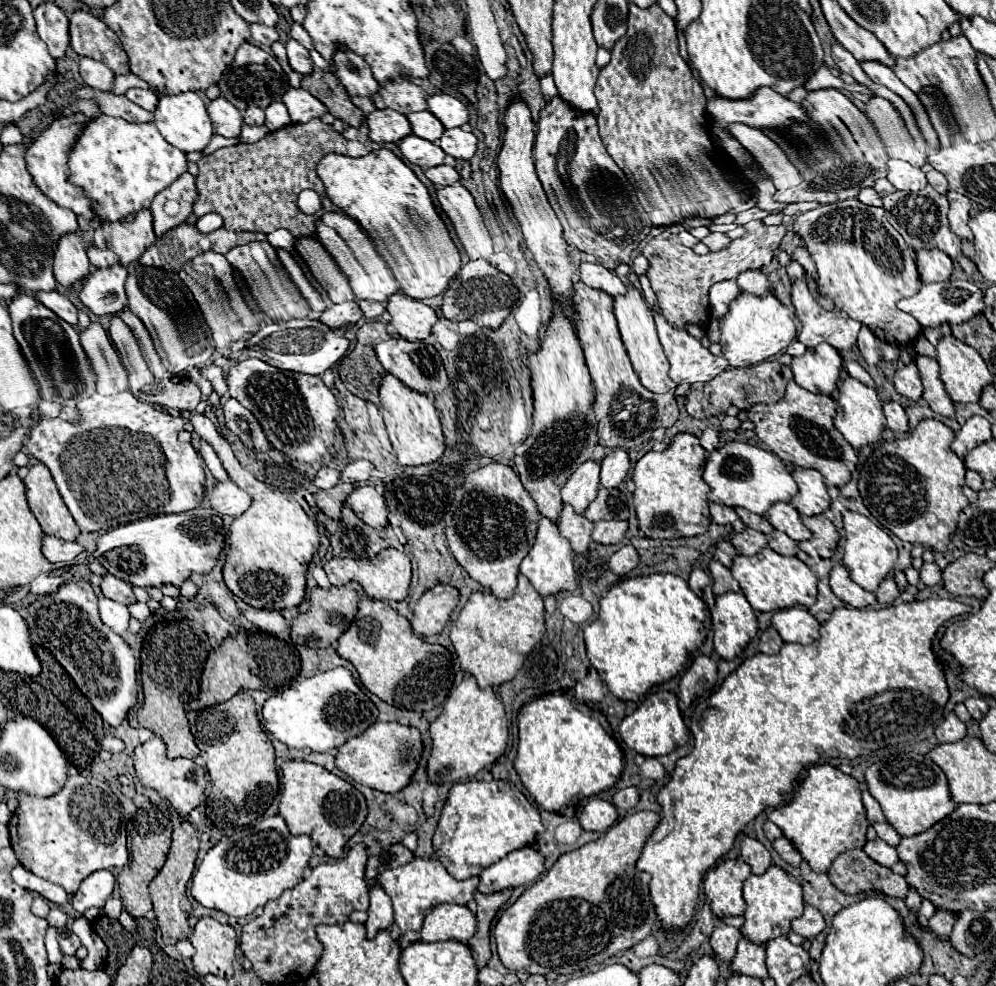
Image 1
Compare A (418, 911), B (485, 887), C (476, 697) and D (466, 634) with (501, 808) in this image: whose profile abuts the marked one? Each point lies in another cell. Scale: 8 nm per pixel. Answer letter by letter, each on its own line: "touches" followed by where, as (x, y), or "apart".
A: touches (451, 874)
B: touches (505, 855)
C: touches (464, 780)
D: apart

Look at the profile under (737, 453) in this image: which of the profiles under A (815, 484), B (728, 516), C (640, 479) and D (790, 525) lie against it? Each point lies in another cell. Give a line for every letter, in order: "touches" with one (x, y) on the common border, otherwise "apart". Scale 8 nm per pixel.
A: touches (795, 483)
B: touches (723, 504)
C: touches (705, 480)
D: touches (776, 503)

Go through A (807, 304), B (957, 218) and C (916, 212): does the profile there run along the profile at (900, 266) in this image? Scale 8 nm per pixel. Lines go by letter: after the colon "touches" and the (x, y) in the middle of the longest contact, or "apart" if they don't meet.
A: touches (849, 316)
B: apart
C: touches (897, 230)

